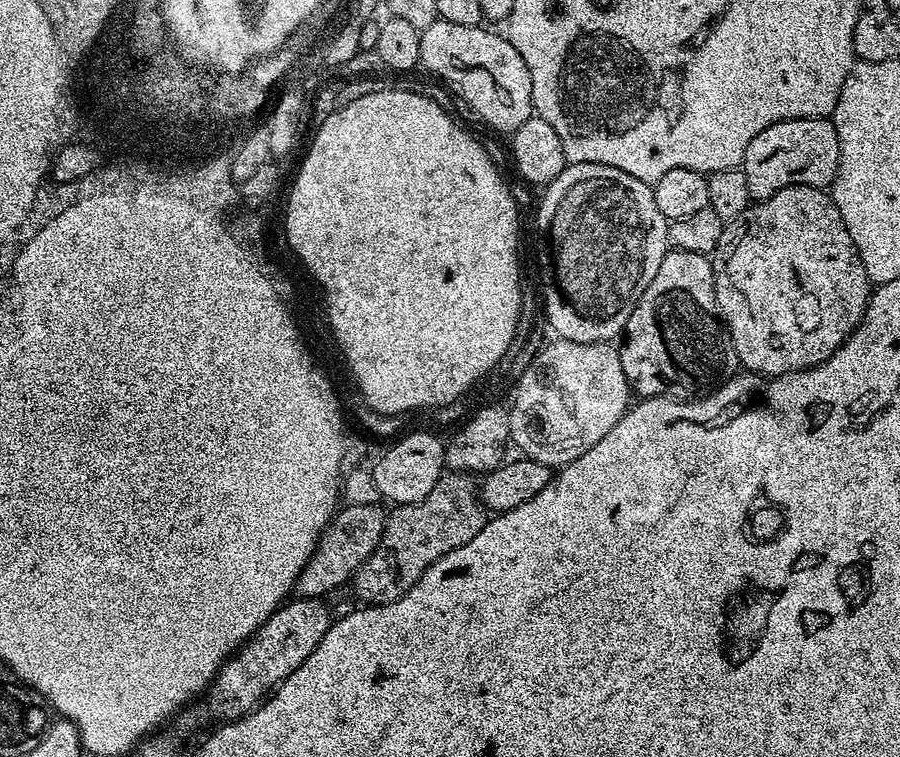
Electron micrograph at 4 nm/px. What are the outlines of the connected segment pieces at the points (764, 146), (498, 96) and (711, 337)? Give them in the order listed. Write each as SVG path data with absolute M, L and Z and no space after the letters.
M798 118L766 126L746 146L742 170L753 201L765 200L790 186L831 189L840 165L840 143L831 119Z
M436 19L420 33L420 64L428 72L433 72L440 80L448 83L448 88L456 96L461 96L476 111L480 120L485 120L496 132L511 134L522 122L534 115L532 107L532 91L530 90L530 72L526 62L522 62L522 54L514 50L507 35L487 32L484 26L458 26L458 22Z
M675 250L664 255L658 274L646 286L626 322L618 351L628 387L640 398L696 398L737 375L736 351L716 311L709 257Z

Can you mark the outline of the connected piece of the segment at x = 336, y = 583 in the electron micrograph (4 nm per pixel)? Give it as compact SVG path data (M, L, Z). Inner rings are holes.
M348 504L337 511L328 529L320 535L314 554L310 554L308 564L302 574L296 579L294 589L297 597L305 600L328 598L335 588L340 588L349 583L356 571L374 554L378 542L382 538L384 529L385 509L381 505L354 505Z

